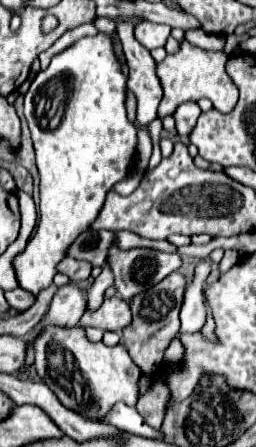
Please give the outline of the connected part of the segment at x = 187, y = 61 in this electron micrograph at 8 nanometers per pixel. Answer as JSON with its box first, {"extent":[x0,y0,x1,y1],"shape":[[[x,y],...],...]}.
{"extent":[156,39,238,117],"shape":[[[182,39],[178,53],[168,55],[156,67],[162,87],[164,87],[164,97],[160,101],[160,117],[172,115],[176,111],[176,107],[184,101],[198,101],[202,97],[208,97],[214,103],[214,107],[222,113],[232,111],[238,101],[238,89],[224,69],[226,61],[228,61],[228,55],[224,51],[204,51],[204,49],[188,43],[186,39]]]}

